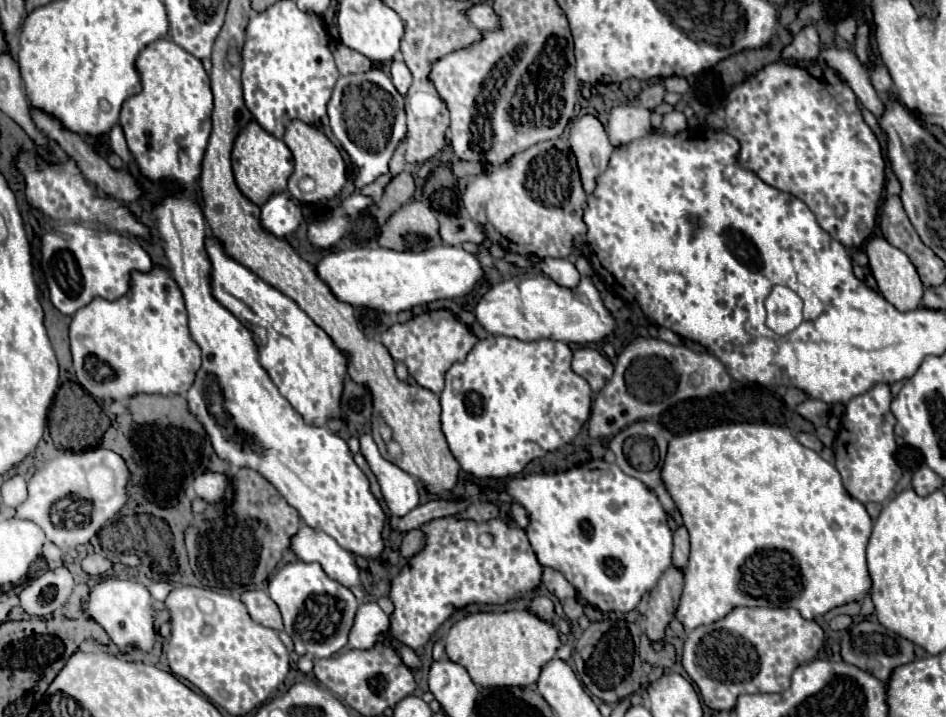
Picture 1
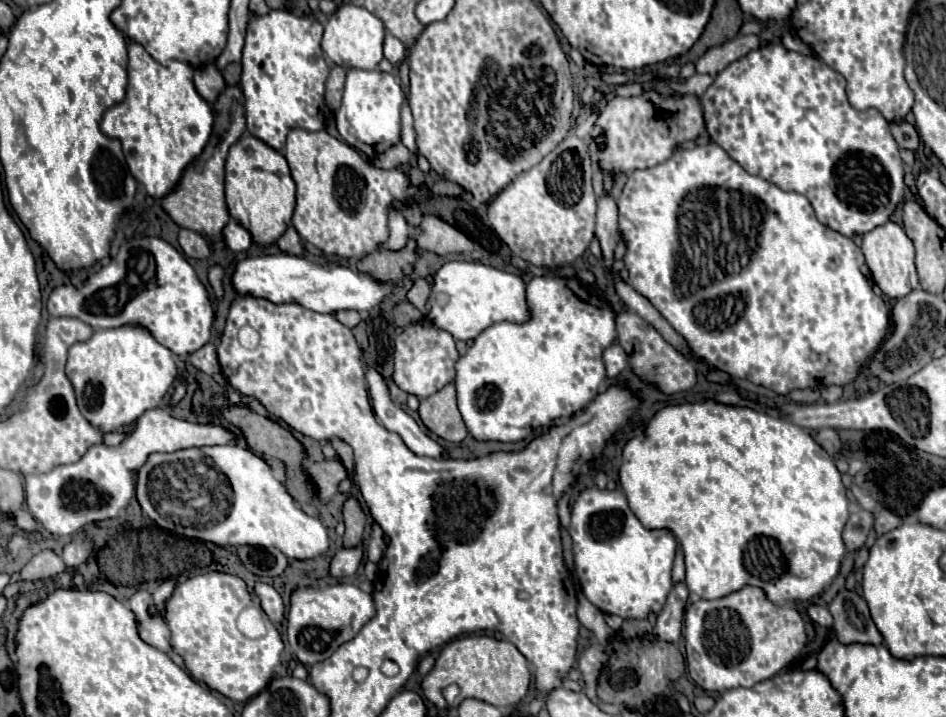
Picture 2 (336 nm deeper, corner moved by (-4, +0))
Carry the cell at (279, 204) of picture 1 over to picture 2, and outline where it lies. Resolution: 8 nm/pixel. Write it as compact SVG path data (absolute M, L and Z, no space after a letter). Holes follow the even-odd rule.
M229 221L229 225L223 229L225 235L225 245L233 251L245 251L253 245L251 233L237 221Z

